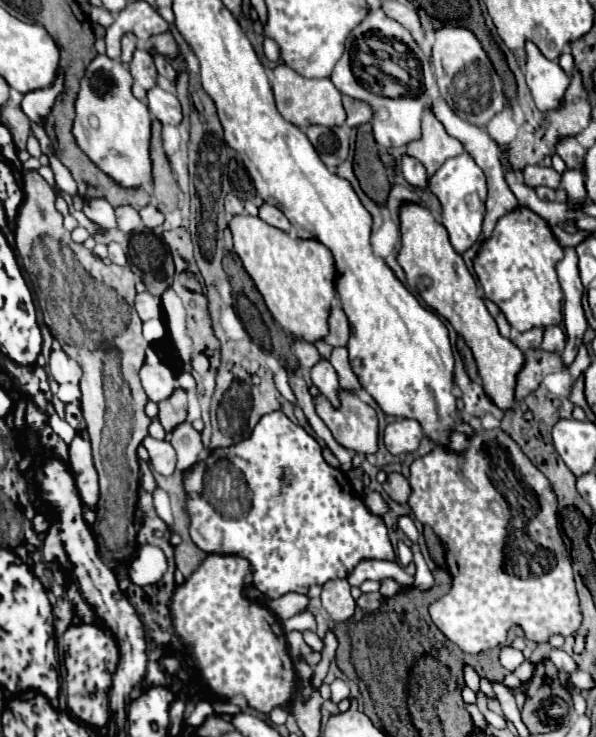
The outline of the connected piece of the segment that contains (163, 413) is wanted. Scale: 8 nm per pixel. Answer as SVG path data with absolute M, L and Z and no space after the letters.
M180 387L174 389L174 393L168 399L160 401L158 407L160 407L158 419L164 427L164 431L170 433L180 421L186 419L186 391Z

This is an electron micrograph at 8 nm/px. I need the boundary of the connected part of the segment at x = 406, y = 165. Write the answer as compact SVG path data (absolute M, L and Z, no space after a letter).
M402 155L400 169L402 169L402 173L404 173L404 177L410 185L414 185L414 187L424 187L426 185L426 181L428 181L426 167L418 159L412 159L410 155Z

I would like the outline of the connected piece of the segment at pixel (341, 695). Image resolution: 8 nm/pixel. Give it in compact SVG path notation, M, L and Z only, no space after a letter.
M336 679L334 683L332 683L332 701L342 701L342 699L346 699L350 695L350 689L348 689L348 685L346 685L346 681L342 681L342 679Z

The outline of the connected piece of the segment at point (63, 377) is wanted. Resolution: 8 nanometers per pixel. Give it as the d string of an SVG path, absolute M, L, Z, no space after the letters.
M62 349L52 351L50 361L48 361L48 369L58 383L74 383L76 385L82 375L80 365L74 359L70 359Z

